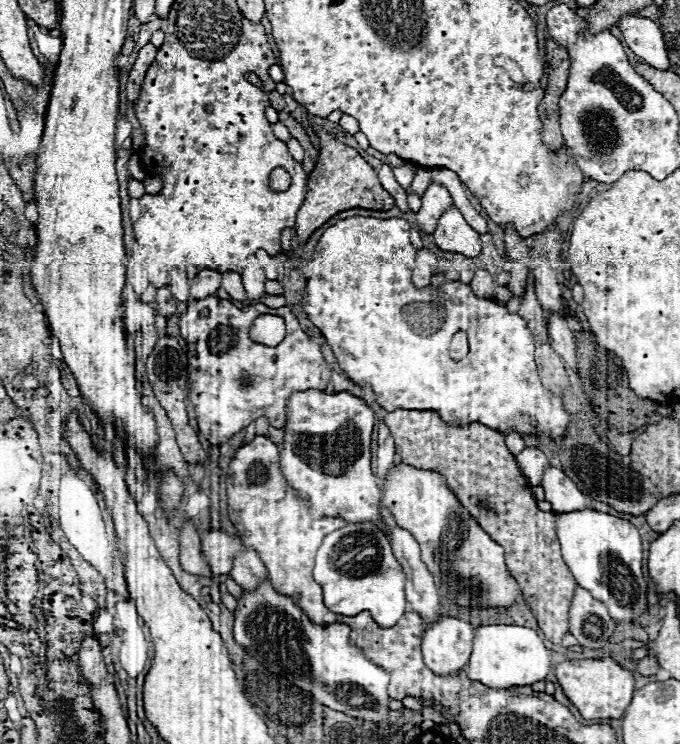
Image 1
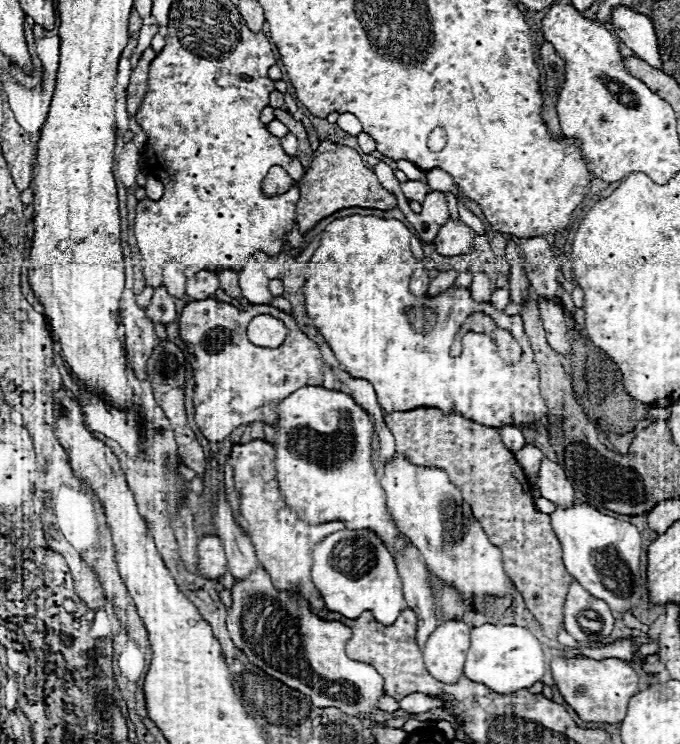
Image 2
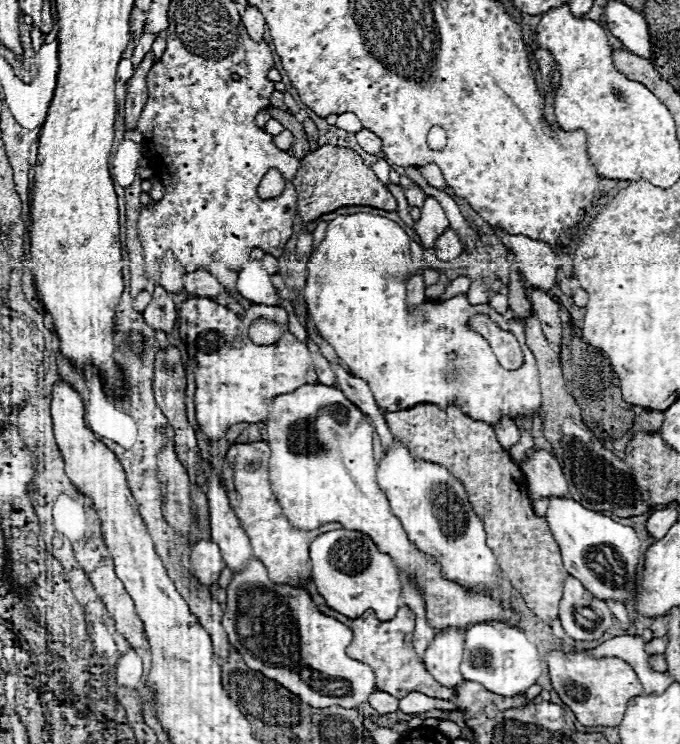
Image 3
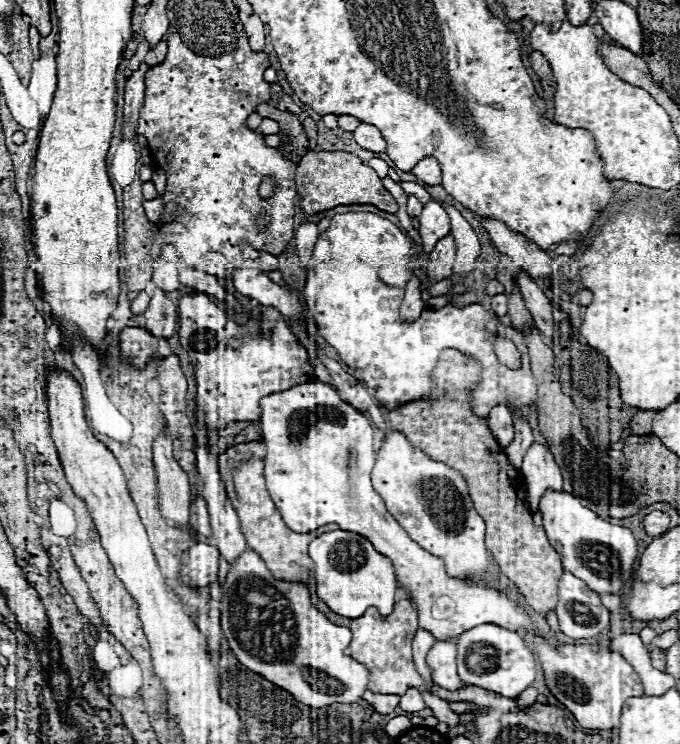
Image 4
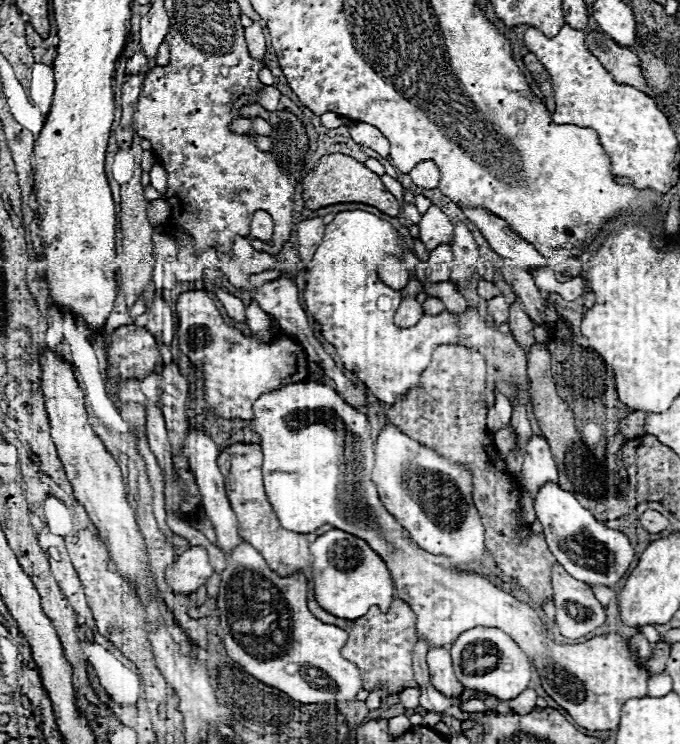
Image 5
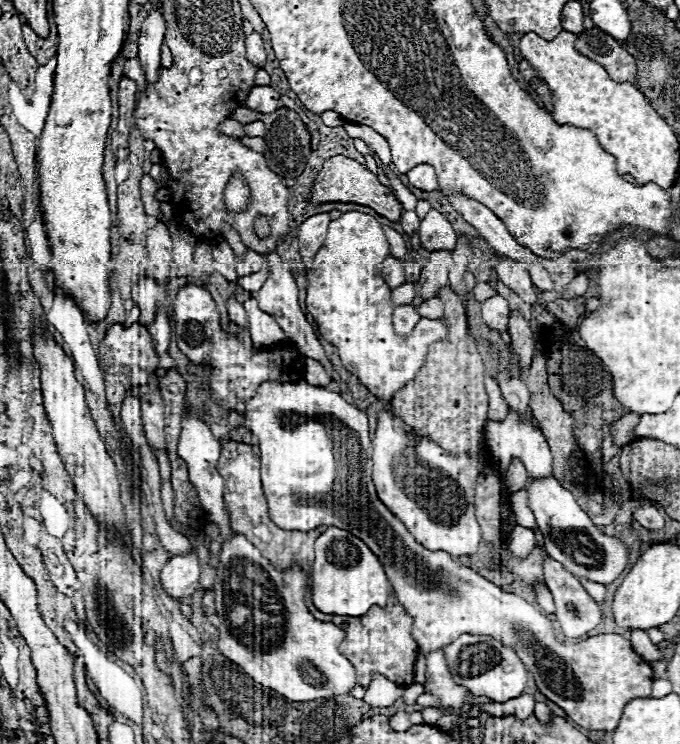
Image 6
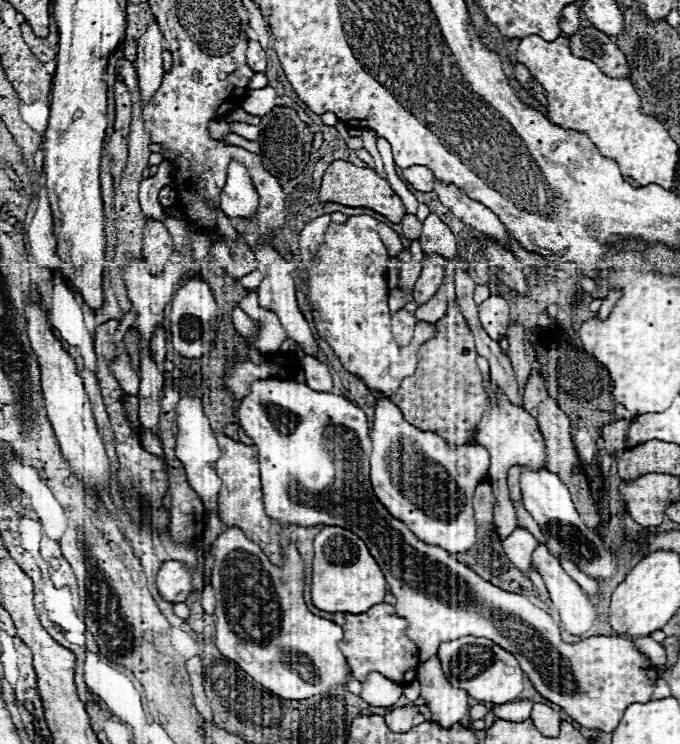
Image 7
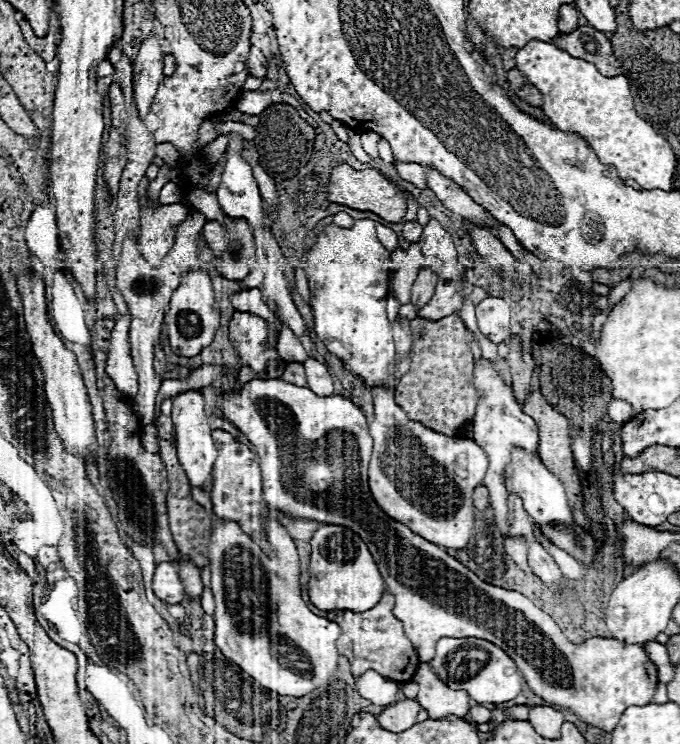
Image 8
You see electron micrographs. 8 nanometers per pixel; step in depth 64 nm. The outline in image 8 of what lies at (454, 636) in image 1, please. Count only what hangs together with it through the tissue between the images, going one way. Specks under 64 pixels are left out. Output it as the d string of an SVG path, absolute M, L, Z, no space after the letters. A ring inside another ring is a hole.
M428 662L418 666L412 680L420 684L420 692L418 692L416 700L420 702L420 706L428 712L428 716L432 720L440 720L446 716L464 718L468 714L468 710L470 710L468 694L464 690L448 688L436 676L434 668Z

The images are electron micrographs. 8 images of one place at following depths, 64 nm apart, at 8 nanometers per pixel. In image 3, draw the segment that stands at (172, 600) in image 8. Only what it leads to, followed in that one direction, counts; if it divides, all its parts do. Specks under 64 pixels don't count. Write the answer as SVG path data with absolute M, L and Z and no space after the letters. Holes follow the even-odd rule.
M198 540L192 546L190 564L192 564L192 574L206 586L214 584L218 580L222 568L226 566L218 544L210 542L210 540Z

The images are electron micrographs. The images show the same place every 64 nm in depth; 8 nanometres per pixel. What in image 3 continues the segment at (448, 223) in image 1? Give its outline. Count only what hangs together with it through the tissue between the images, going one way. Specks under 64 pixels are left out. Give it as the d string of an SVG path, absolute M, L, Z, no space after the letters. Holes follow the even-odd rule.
M446 228L434 244L434 252L442 262L452 262L456 256L460 256L464 252L464 244L458 238L458 232L452 228Z

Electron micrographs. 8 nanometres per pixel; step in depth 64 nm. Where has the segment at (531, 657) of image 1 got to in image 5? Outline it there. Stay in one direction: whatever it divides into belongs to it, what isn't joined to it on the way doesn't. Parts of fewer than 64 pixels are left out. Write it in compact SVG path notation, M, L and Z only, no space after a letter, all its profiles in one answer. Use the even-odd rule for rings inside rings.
M472 628L472 630L460 634L458 640L452 644L450 652L452 652L454 672L456 672L458 680L464 684L464 688L486 692L500 700L516 698L522 690L528 688L528 682L532 678L534 666L528 660L528 656L524 656L520 646L508 634L504 634L496 628ZM464 654L474 654L472 668L470 668L470 660L464 660ZM478 666L496 666L496 668L486 670L486 672L484 670L476 672Z

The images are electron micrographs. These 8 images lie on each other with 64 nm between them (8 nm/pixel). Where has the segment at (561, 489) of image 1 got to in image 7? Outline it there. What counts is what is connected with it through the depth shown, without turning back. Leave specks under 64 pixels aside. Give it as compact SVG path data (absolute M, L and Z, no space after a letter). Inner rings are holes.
M496 390L496 406L492 406L488 402L486 412L484 412L484 416L482 416L480 424L478 424L478 430L476 430L476 442L490 452L488 480L494 486L494 494L496 494L494 522L496 522L496 528L498 528L498 536L504 540L504 538L508 538L514 532L514 528L518 528L518 524L516 524L516 510L510 500L508 486L506 486L506 472L514 464L528 466L532 470L546 468L544 438L542 438L542 434L538 430L538 422L524 408L512 406L508 402L508 398L500 390Z

